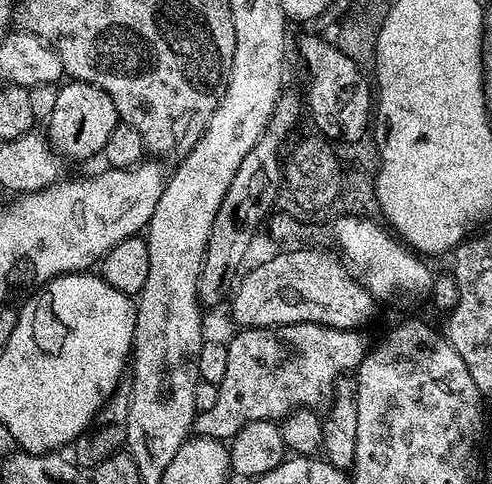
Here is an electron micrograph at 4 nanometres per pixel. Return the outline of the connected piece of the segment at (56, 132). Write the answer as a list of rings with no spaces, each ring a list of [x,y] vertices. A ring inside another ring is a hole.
[[[68,80],[67,85],[58,86],[57,105],[50,118],[45,121],[45,133],[51,148],[60,158],[72,157],[83,161],[86,157],[98,158],[115,125],[120,124],[119,112],[113,107],[113,99],[97,86],[84,81]]]

